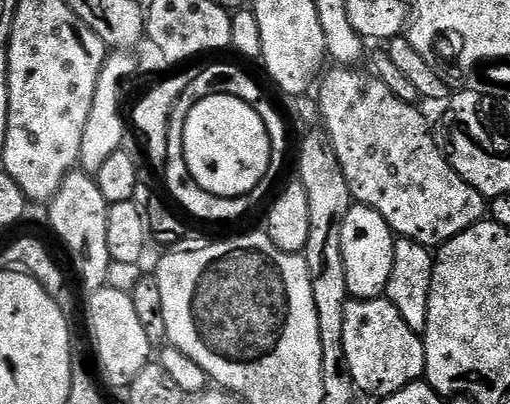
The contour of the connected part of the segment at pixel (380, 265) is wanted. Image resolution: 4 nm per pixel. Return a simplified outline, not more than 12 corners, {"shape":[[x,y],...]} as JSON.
{"shape":[[375,208],[343,219],[350,299],[379,298],[395,264],[392,228]]}

